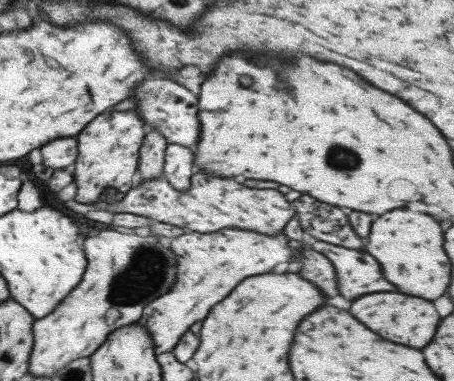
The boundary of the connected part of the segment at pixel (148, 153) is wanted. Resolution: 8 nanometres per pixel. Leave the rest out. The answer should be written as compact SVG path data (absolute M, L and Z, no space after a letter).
M154 128L147 129L139 149L135 184L158 177L163 172L165 139Z

